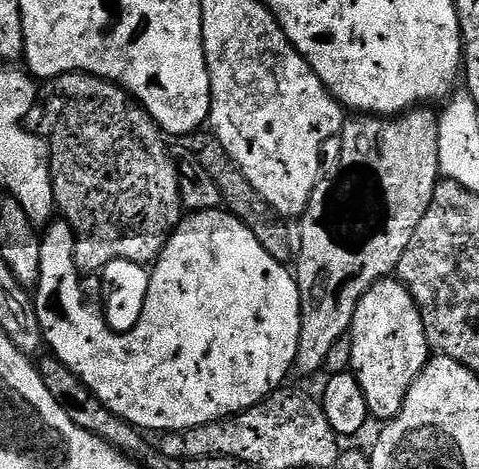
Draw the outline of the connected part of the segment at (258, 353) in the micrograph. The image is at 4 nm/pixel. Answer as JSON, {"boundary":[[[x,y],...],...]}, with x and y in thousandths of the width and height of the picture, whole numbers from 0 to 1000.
{"boundary":[[[463,441],[438,443],[426,452],[399,452],[397,456],[384,458],[374,475],[367,478],[355,501],[347,505],[347,520],[338,529],[338,535],[334,535],[330,552],[322,557],[319,569],[324,569],[324,574],[319,569],[313,574],[309,625],[303,627],[301,657],[294,661],[292,682],[286,684],[282,695],[255,712],[232,706],[230,699],[207,699],[207,691],[198,691],[198,682],[182,682],[182,665],[173,665],[173,648],[165,648],[165,614],[157,614],[157,586],[167,578],[157,567],[157,550],[150,531],[146,527],[127,531],[123,525],[109,525],[104,539],[106,546],[84,546],[84,588],[79,601],[90,610],[90,631],[84,631],[77,623],[73,623],[69,631],[69,672],[73,680],[81,684],[86,716],[94,727],[96,740],[98,733],[106,740],[109,755],[115,757],[186,834],[190,834],[184,838],[188,838],[196,851],[207,853],[236,885],[248,887],[251,893],[267,900],[267,904],[280,906],[282,913],[296,917],[301,923],[313,925],[311,921],[324,921],[322,925],[347,925],[351,921],[390,921],[399,913],[430,913],[434,904],[472,896],[478,887],[497,887],[499,881],[514,878],[518,870],[545,859],[593,817],[589,810],[595,808],[599,800],[610,800],[616,757],[620,755],[620,729],[628,712],[628,606],[622,606],[622,601],[608,591],[608,580],[599,574],[601,565],[593,561],[593,557],[572,554],[553,533],[553,525],[545,525],[545,516],[537,516],[537,507],[528,507],[528,490],[520,490],[486,454],[468,448]]]}

